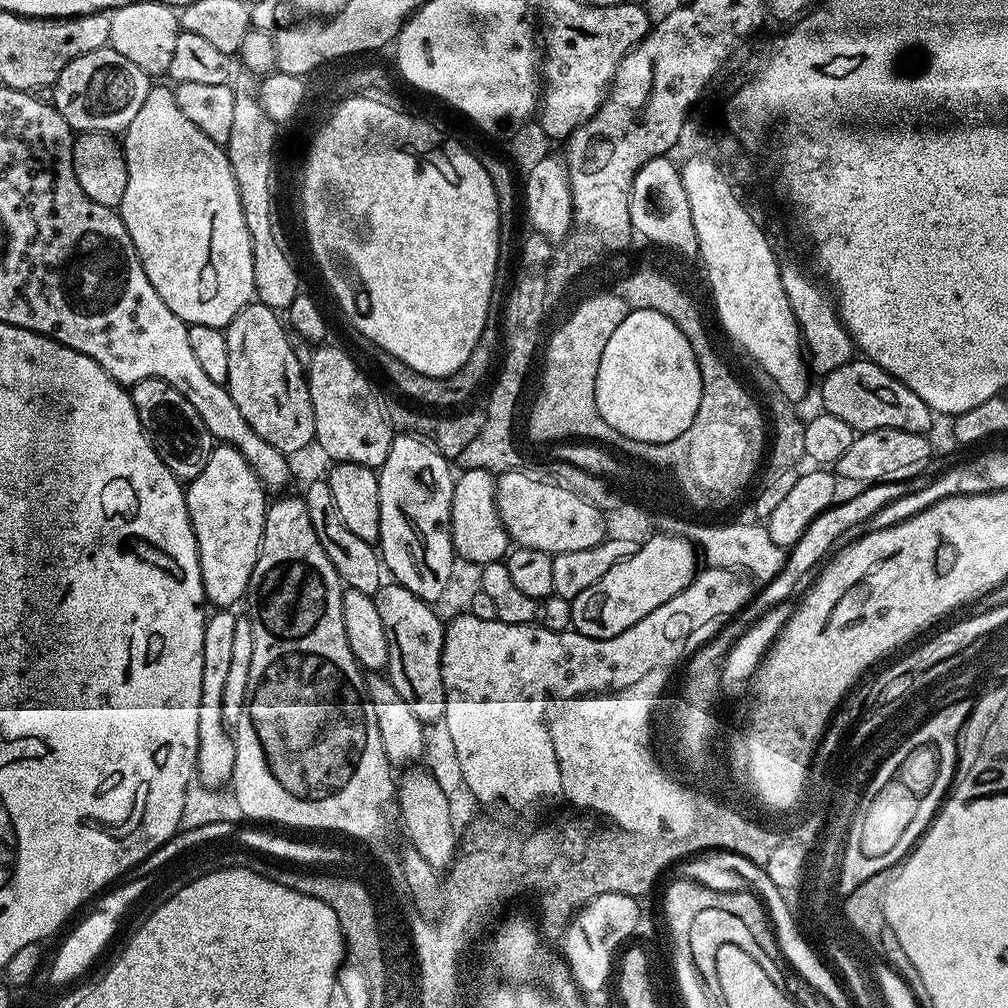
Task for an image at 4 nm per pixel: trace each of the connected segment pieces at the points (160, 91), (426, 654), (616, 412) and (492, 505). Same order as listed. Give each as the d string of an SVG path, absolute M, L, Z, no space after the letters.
M153 86L149 90L146 102L142 102L138 114L134 114L134 122L130 122L130 126L124 129L122 147L126 158L128 181L126 182L126 194L122 194L122 202L118 211L134 242L134 250L146 270L146 278L150 278L150 286L154 286L154 290L158 290L158 298L162 298L162 302L166 302L166 306L170 306L170 310L174 310L174 314L178 314L178 318L182 318L185 324L227 329L228 323L246 305L253 303L256 295L252 239L250 230L246 226L246 214L242 214L242 198L238 194L238 182L234 178L234 170L228 161L227 151L210 138L206 138L206 134L202 134L202 130L198 130L198 126L194 126L194 122L190 122L190 118L186 118L186 114L182 114L171 87L160 88L160 86Z
M381 583L376 591L378 614L382 614L382 626L386 626L386 642L390 646L386 675L394 690L406 698L410 710L420 723L428 725L444 719L444 683L442 682L442 646L445 621L435 612L429 601L415 596L398 583Z
M631 309L602 351L596 388L598 412L608 416L608 420L612 420L612 424L628 436L640 436L640 440L650 442L668 440L668 436L677 436L680 428L694 419L696 400L700 400L702 395L700 376L696 376L696 370L694 350L690 342L686 342L686 334L678 330L674 321L666 318L666 314L658 314L658 310Z
M465 468L455 477L455 481L450 510L453 553L475 566L503 561L510 551L510 541L496 505L497 477L486 470Z

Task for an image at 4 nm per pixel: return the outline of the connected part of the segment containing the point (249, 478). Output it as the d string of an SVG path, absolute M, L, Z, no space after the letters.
M217 443L210 454L210 462L198 478L187 481L183 504L188 507L192 529L200 551L200 569L204 583L204 595L209 605L220 610L228 610L245 599L250 582L250 574L260 553L260 543L264 537L264 519L270 503L264 484L254 474L250 462L232 444Z

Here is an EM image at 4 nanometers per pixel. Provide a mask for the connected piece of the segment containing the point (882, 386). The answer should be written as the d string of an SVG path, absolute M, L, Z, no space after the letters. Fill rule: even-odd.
M854 358L849 364L825 374L819 383L823 411L834 414L834 418L842 418L857 434L883 428L931 433L932 408L926 406L910 386L898 382L889 369L878 366L873 360Z

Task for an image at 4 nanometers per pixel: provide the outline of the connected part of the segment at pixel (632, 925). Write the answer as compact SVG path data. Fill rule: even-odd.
M606 893L600 897L594 898L590 903L577 913L574 917L576 928L572 928L569 950L571 955L570 970L573 972L573 978L577 982L581 993L600 992L608 984L608 975L610 977L614 972L614 958L612 955L616 952L616 947L627 938L628 935L636 932L636 922L642 915L642 909L639 908L637 901L633 897L622 893Z

